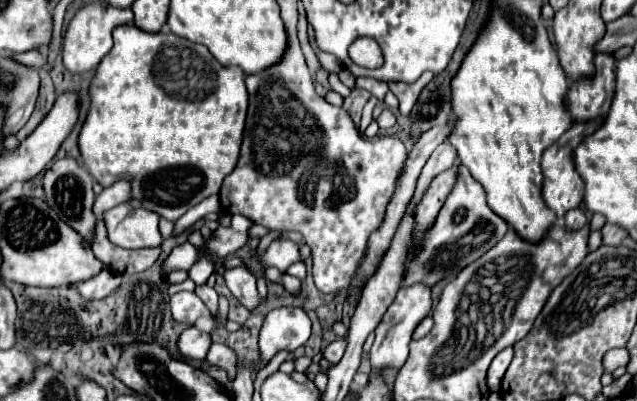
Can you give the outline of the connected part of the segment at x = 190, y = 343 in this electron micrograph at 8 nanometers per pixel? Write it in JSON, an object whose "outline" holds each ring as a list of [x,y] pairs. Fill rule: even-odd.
{"outline":[[[191,326],[187,328],[181,336],[179,336],[179,350],[181,354],[189,356],[189,358],[197,358],[197,360],[205,360],[207,350],[211,346],[211,336],[201,332],[199,328]]]}

